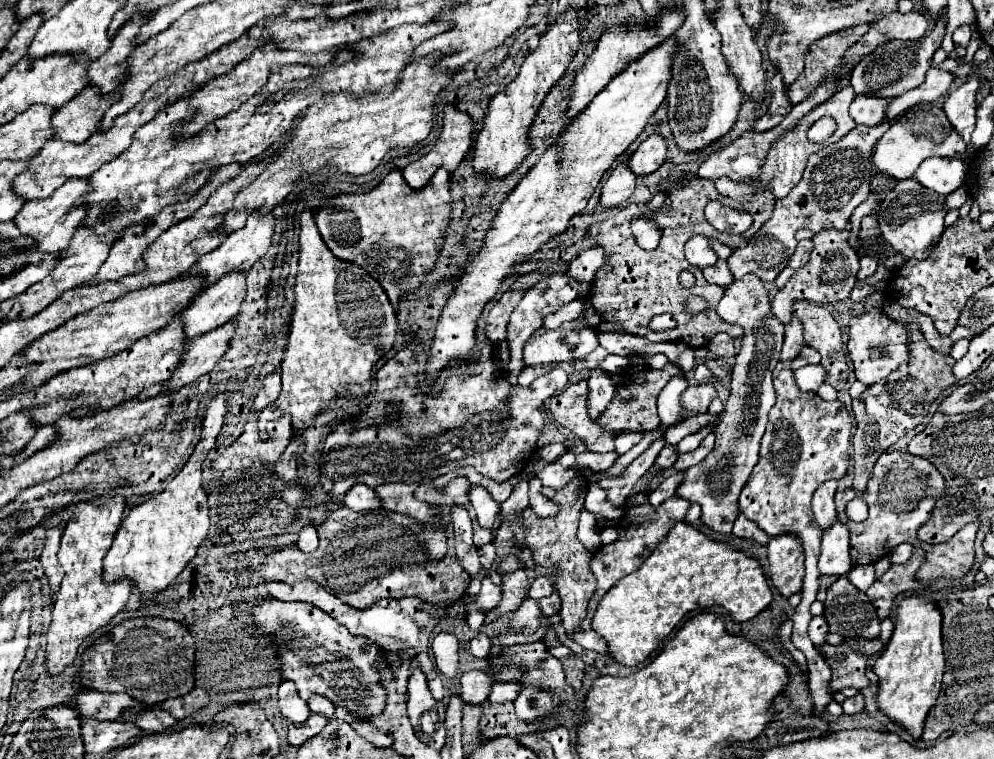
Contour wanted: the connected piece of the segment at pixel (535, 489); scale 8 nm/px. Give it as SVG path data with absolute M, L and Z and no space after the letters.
M534 477L528 485L530 485L530 507L536 511L538 517L552 517L552 515L556 515L560 511L560 505L552 503L550 499L546 499L540 493L540 487L542 487L540 479Z

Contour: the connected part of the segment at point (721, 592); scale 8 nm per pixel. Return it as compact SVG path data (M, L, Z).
M680 521L670 529L670 539L664 539L662 545L656 547L648 559L644 559L642 567L636 573L620 579L620 583L604 595L592 619L592 629L596 629L598 635L606 639L608 653L614 661L626 667L636 667L666 639L666 635L690 611L720 605L730 613L732 621L742 623L764 611L770 605L770 601L772 601L772 591L756 559L750 559L746 553L734 551L724 543L710 541L692 525Z

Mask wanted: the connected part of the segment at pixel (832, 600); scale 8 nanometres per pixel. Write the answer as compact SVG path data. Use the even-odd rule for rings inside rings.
M846 575L838 577L838 581L828 589L824 617L830 625L830 633L856 631L862 639L874 639L880 635L880 619L876 609L872 607L868 595L860 595Z

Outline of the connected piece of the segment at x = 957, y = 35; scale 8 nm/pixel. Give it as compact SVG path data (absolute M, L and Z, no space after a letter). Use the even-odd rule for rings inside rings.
M968 25L958 27L952 37L954 37L954 45L956 45L956 47L966 47L968 41L970 41L970 27L968 27Z

